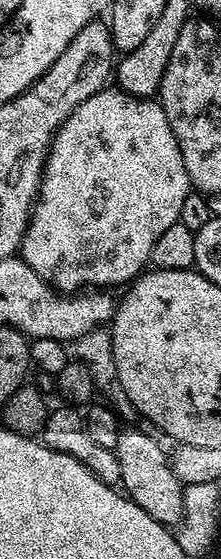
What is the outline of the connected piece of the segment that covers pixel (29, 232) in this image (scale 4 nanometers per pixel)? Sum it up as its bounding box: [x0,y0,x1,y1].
[18,87,190,294]

